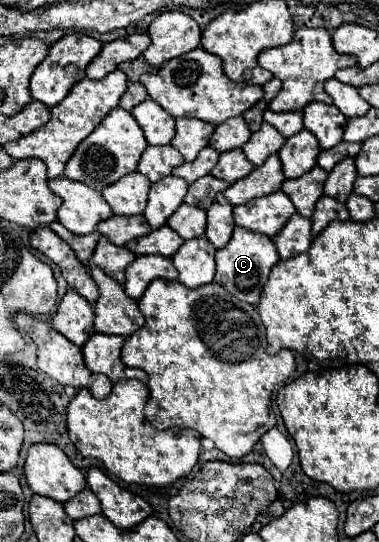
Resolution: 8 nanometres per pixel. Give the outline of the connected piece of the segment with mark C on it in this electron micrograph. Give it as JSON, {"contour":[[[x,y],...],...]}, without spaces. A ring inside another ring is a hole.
{"contour":[[[235,227],[231,241],[223,249],[217,249],[215,261],[217,261],[215,281],[219,285],[223,285],[225,289],[229,289],[229,293],[233,297],[255,305],[255,303],[259,303],[261,289],[269,277],[271,267],[279,261],[279,253],[273,245],[271,237],[257,233],[257,231],[249,231],[245,227]]]}

